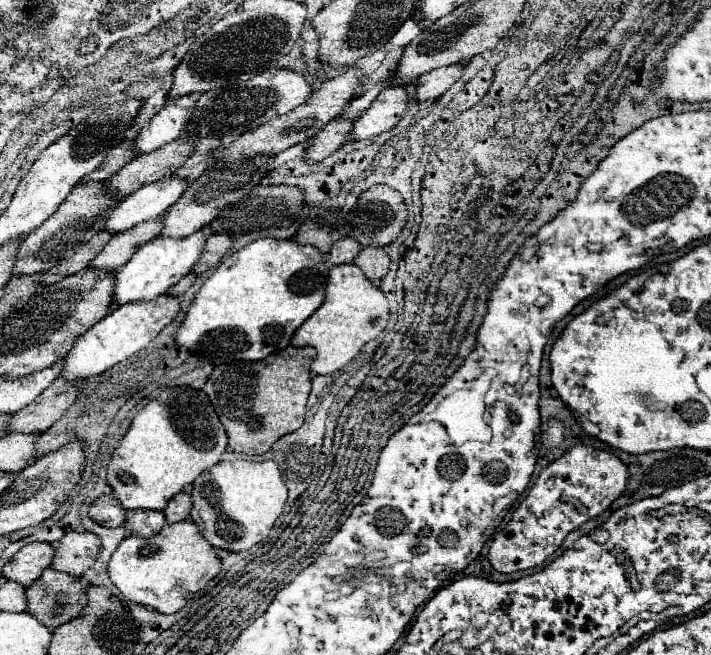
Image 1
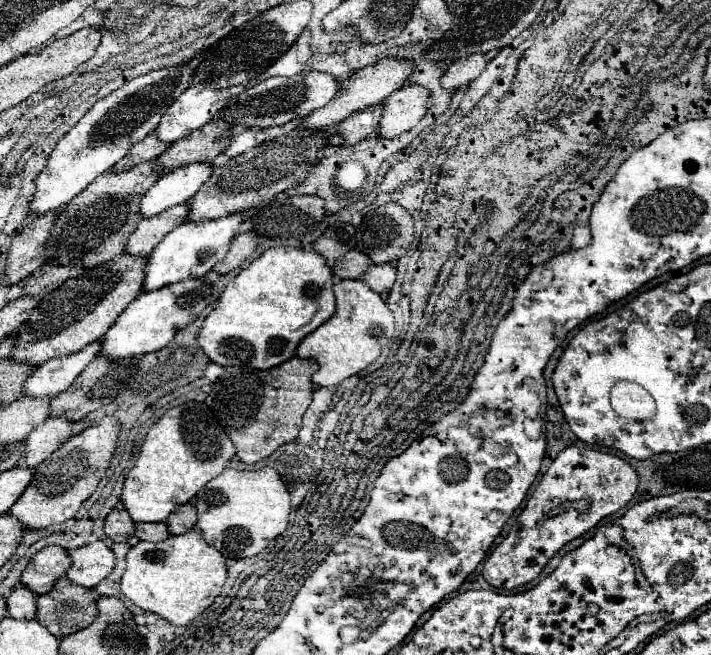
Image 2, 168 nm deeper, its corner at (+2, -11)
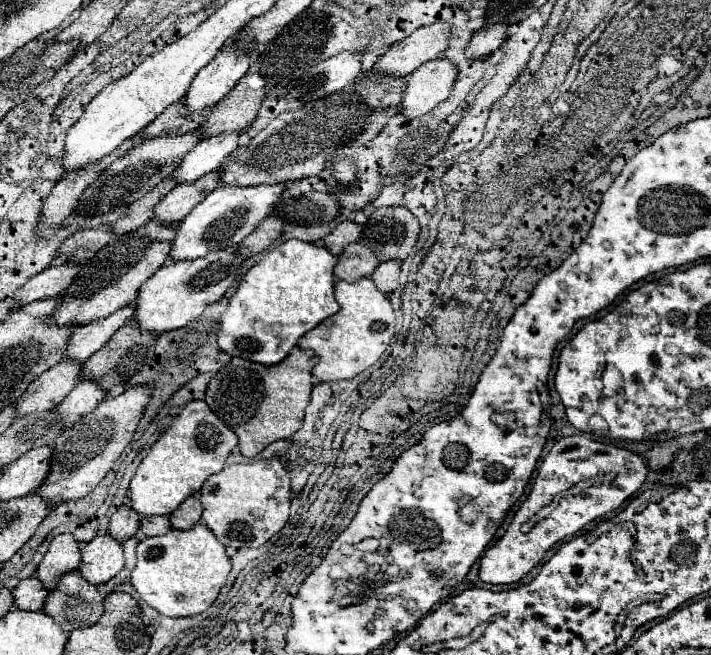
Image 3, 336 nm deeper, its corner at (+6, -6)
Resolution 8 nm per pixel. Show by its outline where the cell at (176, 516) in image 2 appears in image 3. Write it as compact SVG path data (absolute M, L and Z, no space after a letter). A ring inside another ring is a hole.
M189 496L169 518L171 518L173 528L189 530L189 528L193 528L201 520L201 512L203 512L201 502L195 496Z

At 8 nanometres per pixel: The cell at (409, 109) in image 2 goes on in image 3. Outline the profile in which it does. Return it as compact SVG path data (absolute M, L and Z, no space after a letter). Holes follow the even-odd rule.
M435 58L409 74L407 90L403 94L403 114L407 120L419 118L447 100L457 80L459 68L449 58Z

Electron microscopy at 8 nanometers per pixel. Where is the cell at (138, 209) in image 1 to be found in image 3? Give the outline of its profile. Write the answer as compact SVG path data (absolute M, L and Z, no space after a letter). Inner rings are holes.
M239 130L239 132L223 132L223 134L201 140L195 146L195 150L191 150L183 158L179 168L173 172L175 180L179 184L193 182L193 180L217 170L229 158L229 154L239 148L241 134L243 134L243 130Z

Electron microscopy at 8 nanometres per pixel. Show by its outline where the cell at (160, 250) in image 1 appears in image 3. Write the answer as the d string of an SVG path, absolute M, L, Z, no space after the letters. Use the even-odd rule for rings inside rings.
M291 182L257 184L257 186L219 186L191 214L177 226L177 236L171 250L171 260L201 258L211 250L233 248L247 238L275 208L277 198L289 188Z

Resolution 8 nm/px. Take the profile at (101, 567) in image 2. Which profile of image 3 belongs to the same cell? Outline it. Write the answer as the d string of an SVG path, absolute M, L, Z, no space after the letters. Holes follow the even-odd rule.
M109 534L97 536L81 546L81 566L79 574L91 584L105 584L117 576L125 566L123 546Z

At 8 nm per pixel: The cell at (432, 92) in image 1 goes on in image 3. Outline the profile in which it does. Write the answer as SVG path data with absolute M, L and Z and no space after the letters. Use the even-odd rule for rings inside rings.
M499 24L499 26L485 26L479 32L475 32L475 36L469 42L467 48L467 58L477 58L477 56L489 56L493 54L503 42L505 42L505 32L507 32L507 24Z

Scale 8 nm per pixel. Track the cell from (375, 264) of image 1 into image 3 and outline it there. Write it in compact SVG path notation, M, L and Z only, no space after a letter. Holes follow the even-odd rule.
M381 262L377 270L371 274L371 280L375 282L377 290L381 290L383 294L391 294L399 286L399 272L399 262Z

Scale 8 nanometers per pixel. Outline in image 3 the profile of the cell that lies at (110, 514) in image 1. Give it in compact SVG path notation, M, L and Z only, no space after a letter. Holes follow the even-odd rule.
M121 506L117 508L117 512L111 516L111 522L109 522L109 534L115 538L115 540L129 540L135 536L137 528L139 528L139 522L141 522L141 516L129 508L129 506Z

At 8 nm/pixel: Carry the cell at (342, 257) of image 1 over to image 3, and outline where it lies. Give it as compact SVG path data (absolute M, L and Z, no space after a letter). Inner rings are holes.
M355 242L349 244L339 256L339 262L335 266L335 276L345 282L357 282L359 278L371 276L377 266L379 258L373 254L373 250L361 242Z

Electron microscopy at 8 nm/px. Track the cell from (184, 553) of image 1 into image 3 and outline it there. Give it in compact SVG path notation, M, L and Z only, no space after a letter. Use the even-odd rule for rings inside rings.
M197 522L191 530L169 530L159 538L145 538L137 546L137 566L131 574L131 584L139 596L163 616L195 616L207 610L225 586L231 572L231 560L225 546L213 532Z

